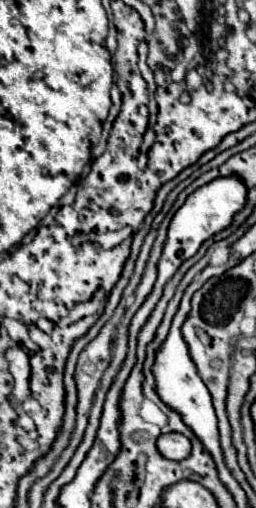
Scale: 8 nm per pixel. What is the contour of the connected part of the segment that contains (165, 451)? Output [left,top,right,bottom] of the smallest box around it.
[157,433,191,461]

